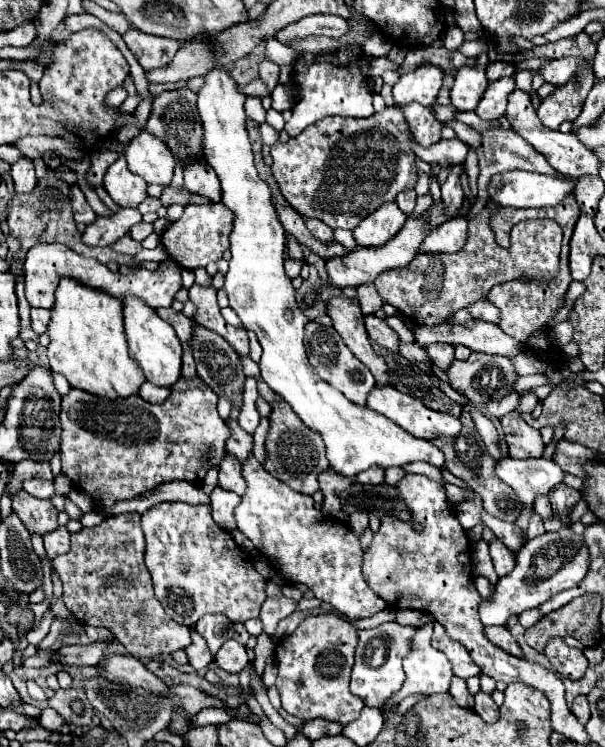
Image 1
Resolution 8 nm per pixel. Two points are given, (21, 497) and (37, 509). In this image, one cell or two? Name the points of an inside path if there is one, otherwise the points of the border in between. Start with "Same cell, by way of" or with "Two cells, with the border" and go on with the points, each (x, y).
Same cell, by way of (28, 505)

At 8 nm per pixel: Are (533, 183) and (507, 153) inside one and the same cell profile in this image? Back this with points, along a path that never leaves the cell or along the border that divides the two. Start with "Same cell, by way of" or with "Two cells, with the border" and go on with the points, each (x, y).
Two cells, with the border (490, 199), (489, 192), (487, 192), (487, 184), (491, 176), (495, 174), (513, 170), (524, 170), (549, 176), (560, 175)

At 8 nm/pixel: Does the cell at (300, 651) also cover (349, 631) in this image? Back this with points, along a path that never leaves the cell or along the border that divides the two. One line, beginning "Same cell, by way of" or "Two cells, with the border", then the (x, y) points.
Same cell, by way of (301, 647)

